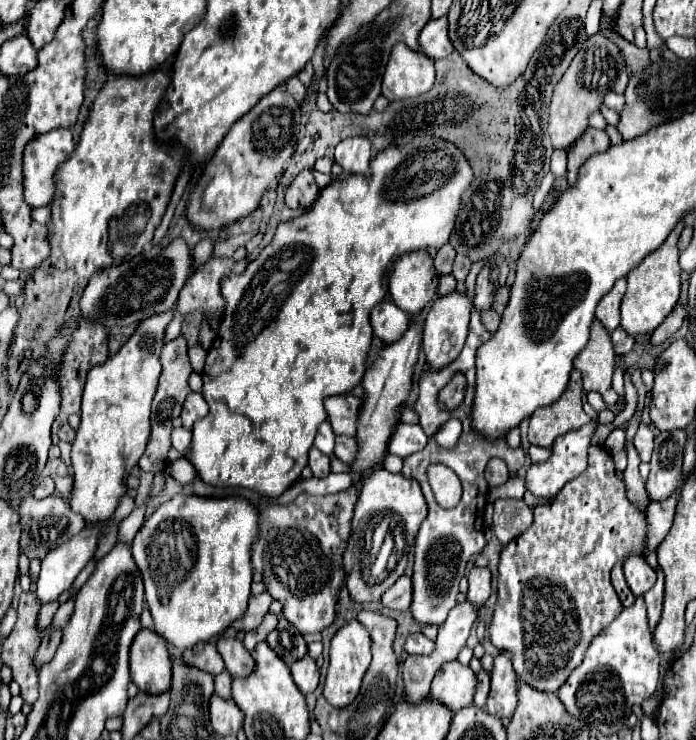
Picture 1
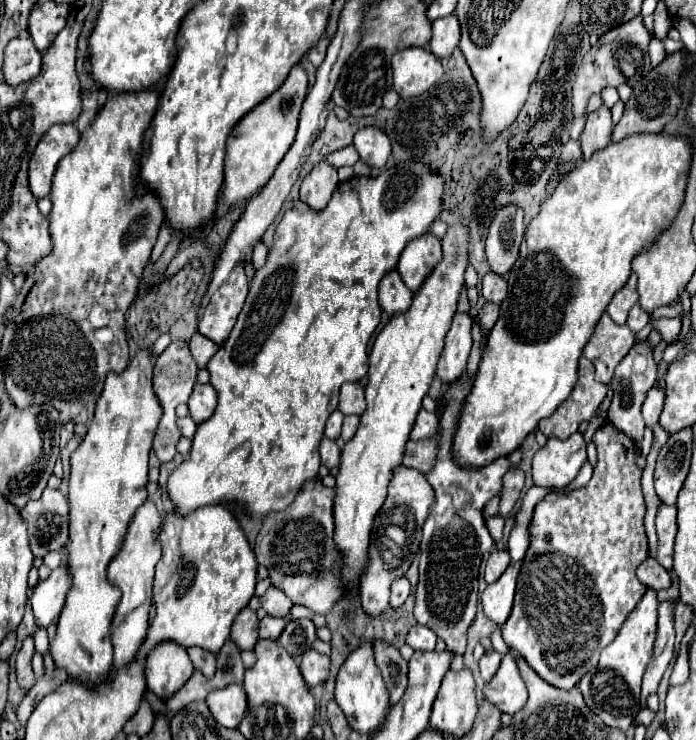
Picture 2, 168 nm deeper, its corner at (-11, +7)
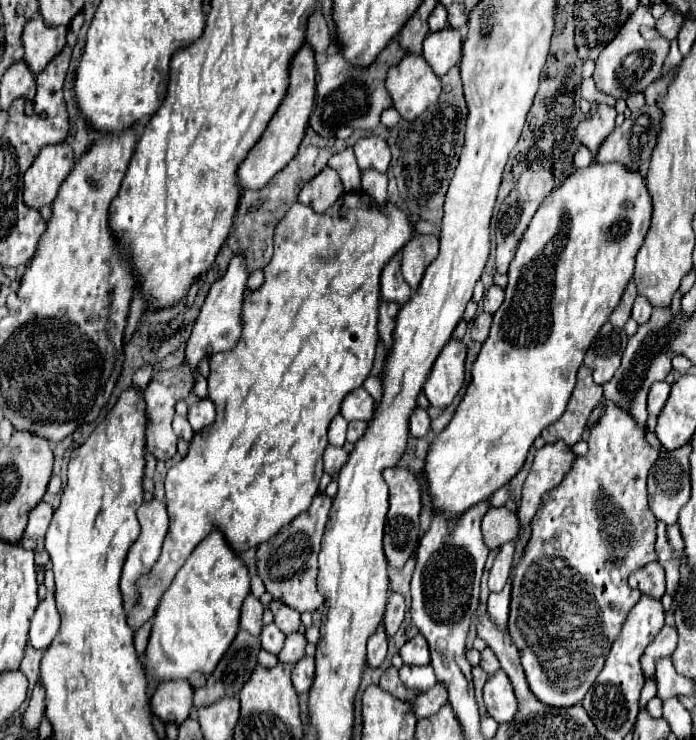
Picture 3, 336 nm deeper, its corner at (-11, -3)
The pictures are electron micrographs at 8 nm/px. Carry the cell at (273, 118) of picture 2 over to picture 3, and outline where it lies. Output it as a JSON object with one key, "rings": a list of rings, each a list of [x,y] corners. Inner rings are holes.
{"rings":[[[307,44],[295,54],[289,74],[291,74],[289,90],[287,90],[281,106],[269,120],[259,142],[249,150],[247,158],[237,168],[237,184],[241,190],[263,188],[279,170],[283,170],[291,162],[291,158],[297,154],[297,148],[303,140],[303,134],[305,134],[305,128],[309,122],[309,114],[313,108],[313,100],[315,100],[315,56],[311,54],[311,50],[307,50]]]}

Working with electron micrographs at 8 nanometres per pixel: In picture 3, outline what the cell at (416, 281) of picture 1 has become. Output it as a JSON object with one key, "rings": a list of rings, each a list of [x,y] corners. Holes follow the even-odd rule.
{"rings":[[[417,234],[405,248],[403,248],[403,260],[401,260],[401,272],[405,282],[415,292],[427,266],[433,262],[433,258],[439,252],[439,238],[437,236],[423,236]]]}

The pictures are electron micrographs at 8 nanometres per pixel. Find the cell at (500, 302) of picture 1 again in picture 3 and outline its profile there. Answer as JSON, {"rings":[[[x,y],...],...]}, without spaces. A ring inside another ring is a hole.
{"rings":[[[491,286],[487,292],[485,292],[485,312],[489,312],[489,314],[493,314],[493,312],[497,312],[497,308],[503,304],[503,298],[505,298],[505,292],[503,292],[503,288],[499,288],[499,286]]]}

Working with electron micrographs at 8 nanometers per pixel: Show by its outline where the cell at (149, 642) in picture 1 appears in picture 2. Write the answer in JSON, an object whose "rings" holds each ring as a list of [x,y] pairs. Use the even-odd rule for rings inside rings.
{"rings":[[[173,642],[159,644],[147,660],[147,690],[167,700],[167,696],[173,696],[191,678],[193,670],[185,648]]]}

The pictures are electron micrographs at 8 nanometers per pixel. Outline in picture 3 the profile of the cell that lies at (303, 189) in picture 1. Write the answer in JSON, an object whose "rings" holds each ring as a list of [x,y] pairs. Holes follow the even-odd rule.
{"rings":[[[327,166],[325,170],[321,170],[321,174],[303,184],[299,192],[299,202],[313,208],[315,212],[325,212],[343,192],[345,190],[339,174]]]}

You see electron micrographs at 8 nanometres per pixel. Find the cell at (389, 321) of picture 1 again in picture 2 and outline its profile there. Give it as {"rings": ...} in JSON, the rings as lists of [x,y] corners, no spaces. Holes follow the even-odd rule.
{"rings":[[[397,268],[387,272],[379,284],[379,304],[381,308],[393,316],[397,312],[405,312],[411,306],[413,292],[403,284]]]}

